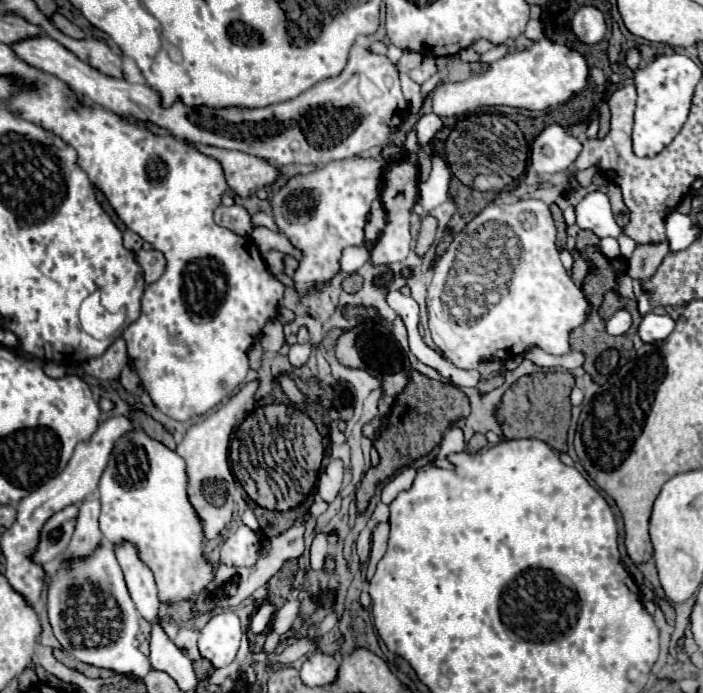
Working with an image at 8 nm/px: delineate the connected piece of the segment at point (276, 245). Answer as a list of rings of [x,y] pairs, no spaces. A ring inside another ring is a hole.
[[[255,227],[253,233],[251,233],[251,239],[255,241],[255,245],[259,247],[261,253],[271,251],[271,249],[277,249],[277,251],[283,251],[283,253],[291,255],[291,257],[297,259],[297,261],[301,261],[301,257],[303,257],[303,253],[301,253],[297,247],[293,247],[291,241],[289,241],[285,235],[273,233],[273,231],[269,231],[267,227]]]

